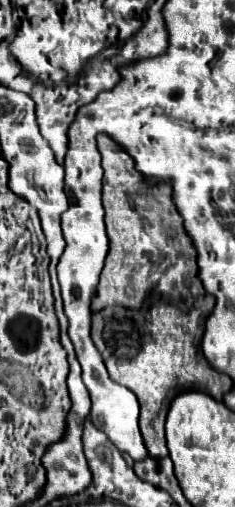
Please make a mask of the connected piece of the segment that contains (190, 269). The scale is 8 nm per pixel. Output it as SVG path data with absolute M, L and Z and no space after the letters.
M99 134L99 152L103 156L103 208L105 208L105 226L109 238L109 254L105 260L105 270L101 276L99 292L93 298L93 310L101 310L107 304L121 304L125 308L139 308L145 300L147 290L159 288L161 292L189 292L191 296L203 296L205 288L197 276L197 250L183 230L183 218L173 204L173 196L163 196L163 190L171 190L171 182L153 182L145 180L135 170L135 160L119 146L109 134Z

